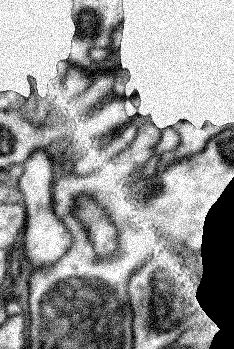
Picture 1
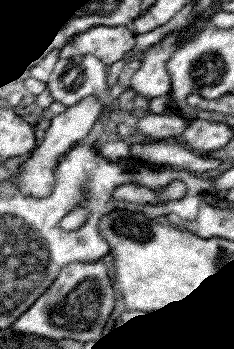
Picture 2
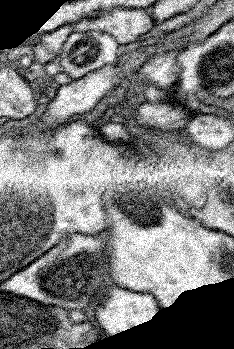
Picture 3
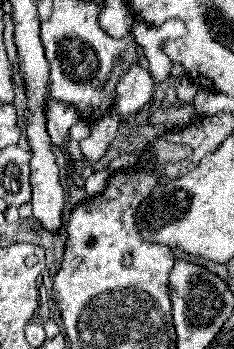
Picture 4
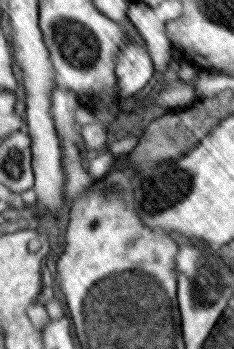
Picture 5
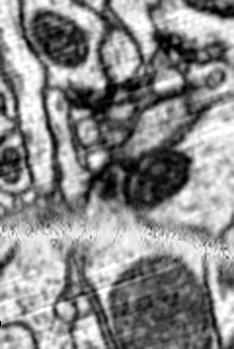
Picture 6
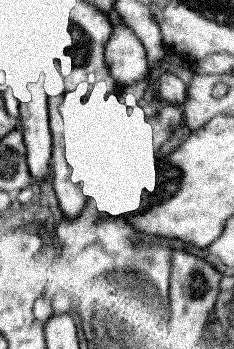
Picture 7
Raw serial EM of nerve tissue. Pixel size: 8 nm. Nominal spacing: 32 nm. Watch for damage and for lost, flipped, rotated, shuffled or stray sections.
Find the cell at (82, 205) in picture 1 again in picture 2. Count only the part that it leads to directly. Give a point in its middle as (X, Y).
(76, 218)

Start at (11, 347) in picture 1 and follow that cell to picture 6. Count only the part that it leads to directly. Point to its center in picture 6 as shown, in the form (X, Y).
(87, 333)

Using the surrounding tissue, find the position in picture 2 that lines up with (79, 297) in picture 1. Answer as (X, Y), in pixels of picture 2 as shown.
(18, 242)

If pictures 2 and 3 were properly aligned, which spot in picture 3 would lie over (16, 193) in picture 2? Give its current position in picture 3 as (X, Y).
(11, 158)

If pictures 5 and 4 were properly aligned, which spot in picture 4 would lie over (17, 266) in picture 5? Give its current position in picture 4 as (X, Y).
(13, 281)

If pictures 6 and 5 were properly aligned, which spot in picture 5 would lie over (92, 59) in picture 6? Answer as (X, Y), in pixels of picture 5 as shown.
(105, 66)

